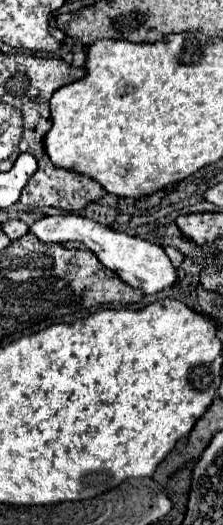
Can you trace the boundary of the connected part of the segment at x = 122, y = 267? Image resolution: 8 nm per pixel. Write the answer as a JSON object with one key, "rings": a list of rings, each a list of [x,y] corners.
{"rings":[[[57,214],[57,216],[45,216],[41,220],[37,220],[35,224],[31,224],[31,232],[41,240],[41,242],[83,242],[87,244],[87,248],[99,258],[99,262],[113,270],[115,274],[119,274],[121,280],[125,280],[127,284],[131,284],[133,288],[141,288],[145,294],[155,294],[159,290],[169,288],[175,282],[175,268],[171,266],[167,254],[163,252],[161,246],[151,244],[143,238],[135,238],[135,236],[127,236],[115,230],[109,230],[103,224],[97,224],[95,220],[77,216],[77,214]]]}

